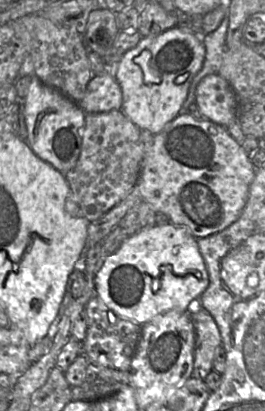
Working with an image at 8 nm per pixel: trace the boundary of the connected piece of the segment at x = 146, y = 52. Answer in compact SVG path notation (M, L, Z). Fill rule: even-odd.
M177 26L169 28L154 37L142 37L139 43L128 50L115 65L115 78L122 90L121 111L140 129L152 134L159 133L164 126L180 115L193 78L201 70L205 57L205 47L199 35L181 30Z

